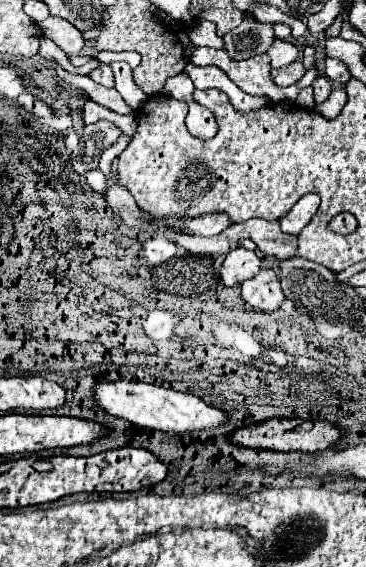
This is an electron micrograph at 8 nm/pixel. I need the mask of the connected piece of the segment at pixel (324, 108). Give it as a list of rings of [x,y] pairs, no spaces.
[[[335,88],[335,90],[331,90],[329,98],[323,104],[319,104],[315,110],[321,112],[321,116],[325,116],[325,118],[333,118],[343,110],[345,102],[347,102],[347,92],[343,88]]]

